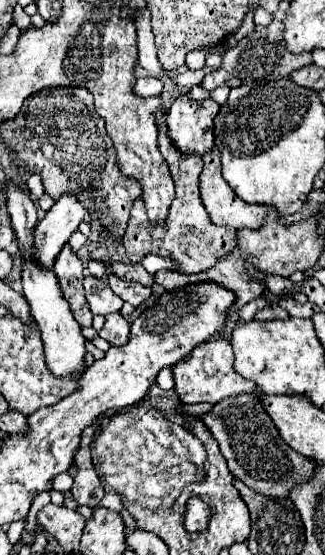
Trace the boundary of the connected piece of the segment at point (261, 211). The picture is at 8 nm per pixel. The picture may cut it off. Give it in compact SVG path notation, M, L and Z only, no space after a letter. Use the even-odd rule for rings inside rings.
M213 147L211 151L207 151L207 155L203 155L203 161L205 161L205 169L199 177L199 187L201 187L201 199L203 199L203 205L211 217L211 221L215 225L227 225L227 227L235 227L235 229L259 229L263 219L267 217L267 207L263 205L257 205L257 203L243 203L243 199L239 199L231 187L227 185L227 181L223 179L223 173L221 173L221 159L219 159L219 149Z

